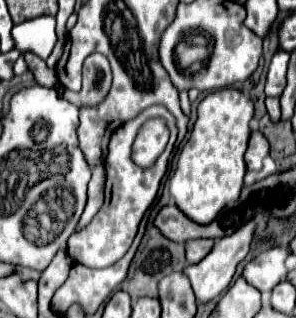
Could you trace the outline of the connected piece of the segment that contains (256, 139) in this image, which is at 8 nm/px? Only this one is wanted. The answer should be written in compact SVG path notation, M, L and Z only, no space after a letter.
M255 129L249 139L249 149L245 153L245 163L247 171L261 171L263 169L263 159L269 155L269 141Z

